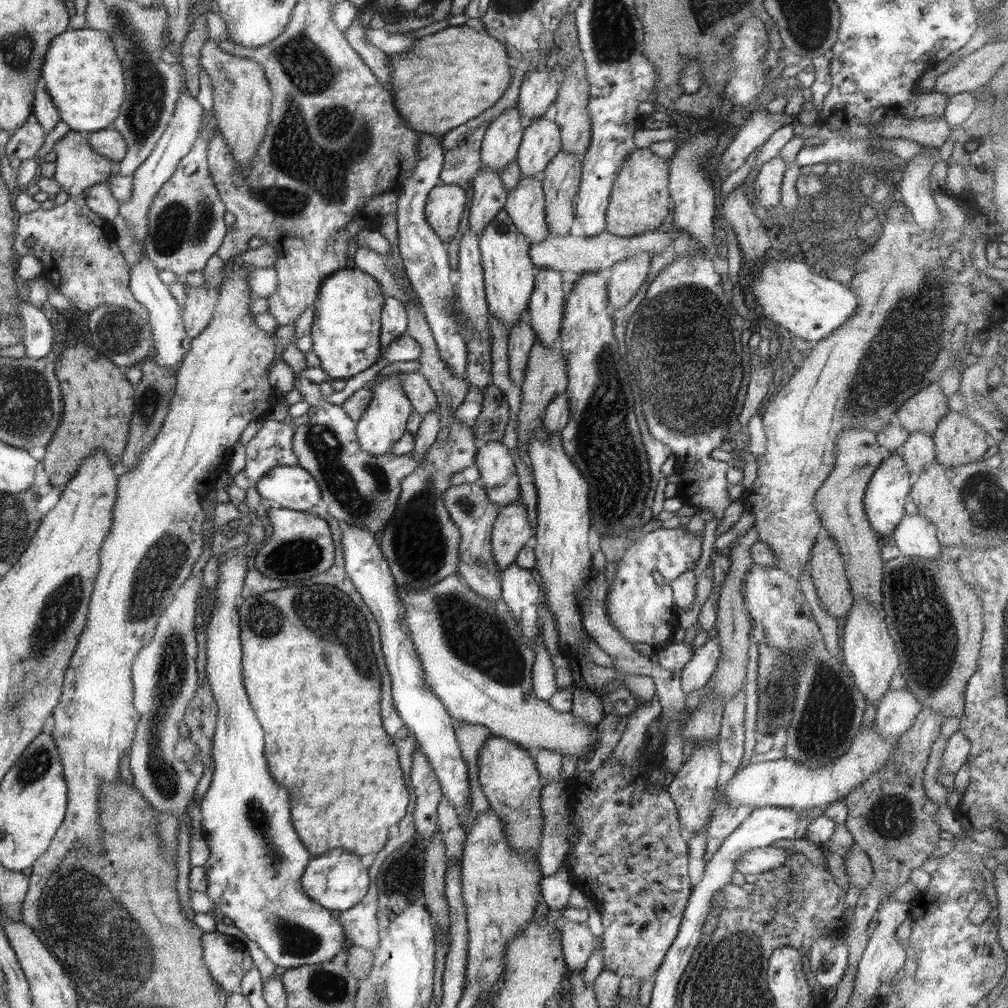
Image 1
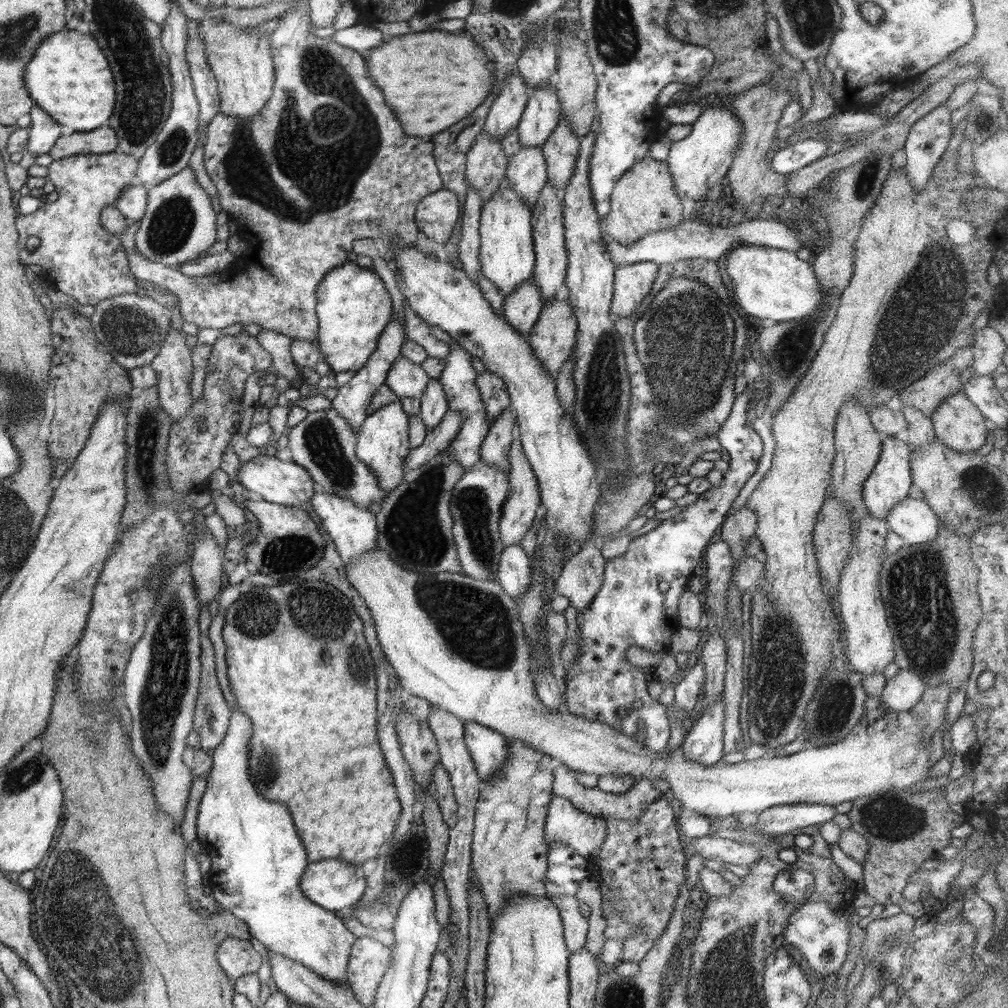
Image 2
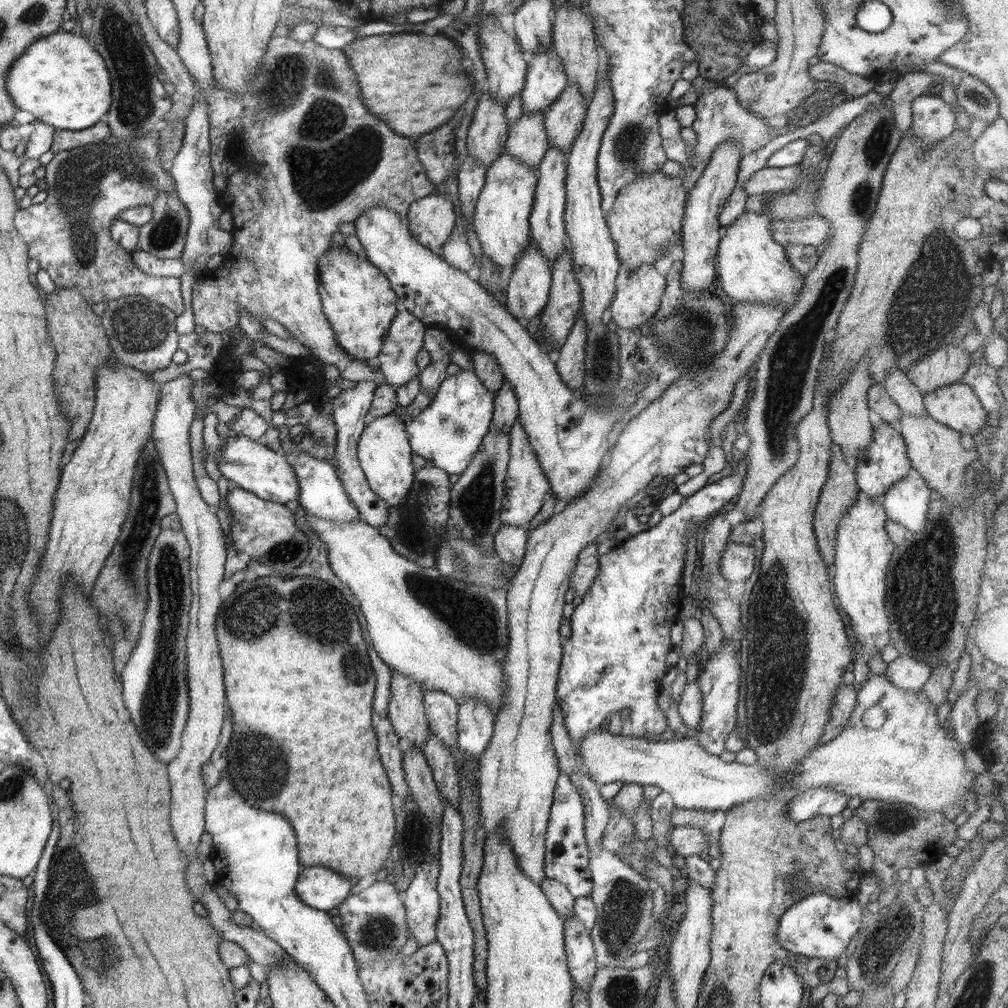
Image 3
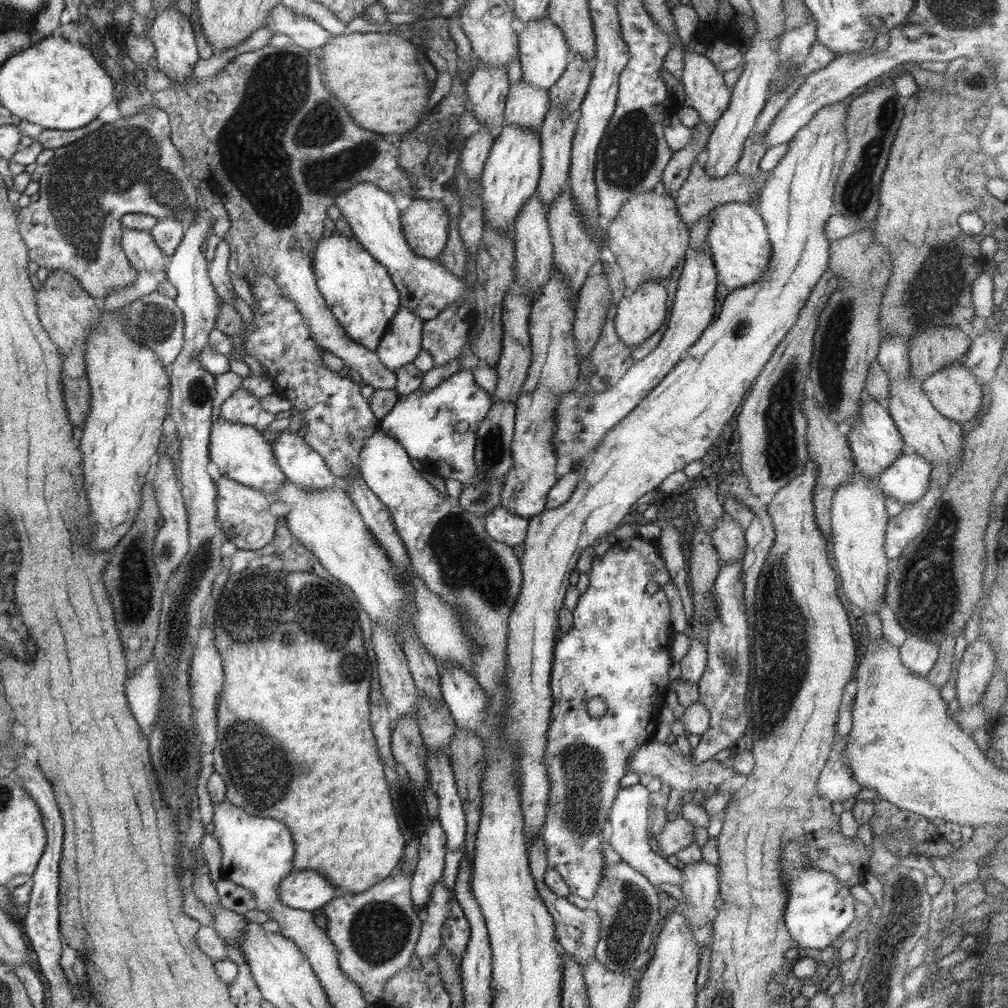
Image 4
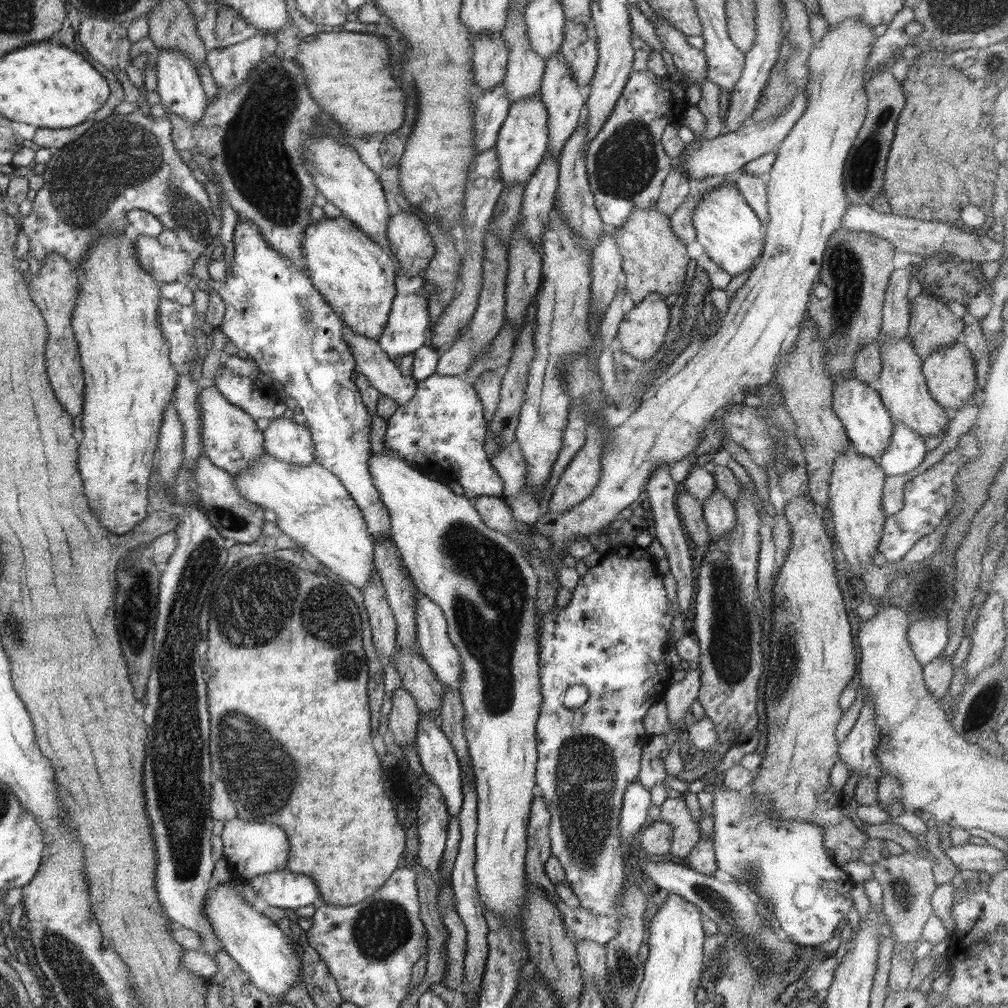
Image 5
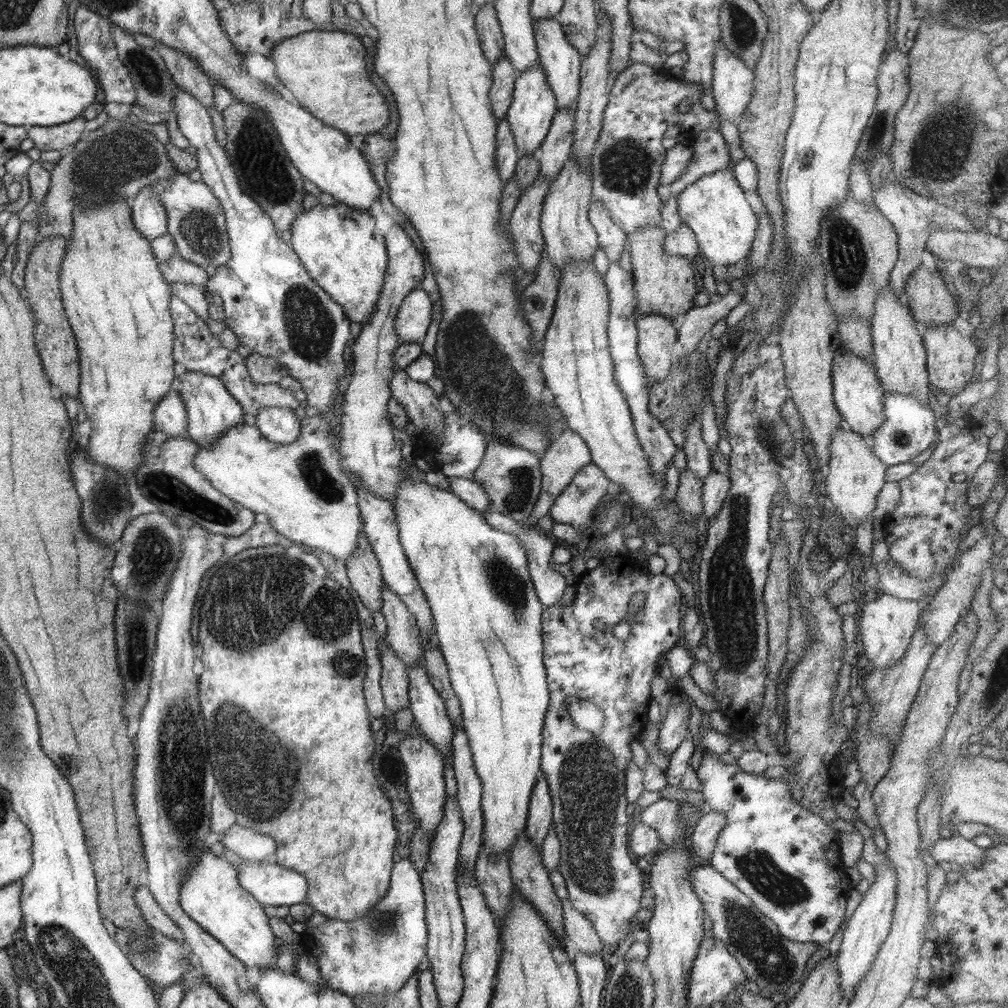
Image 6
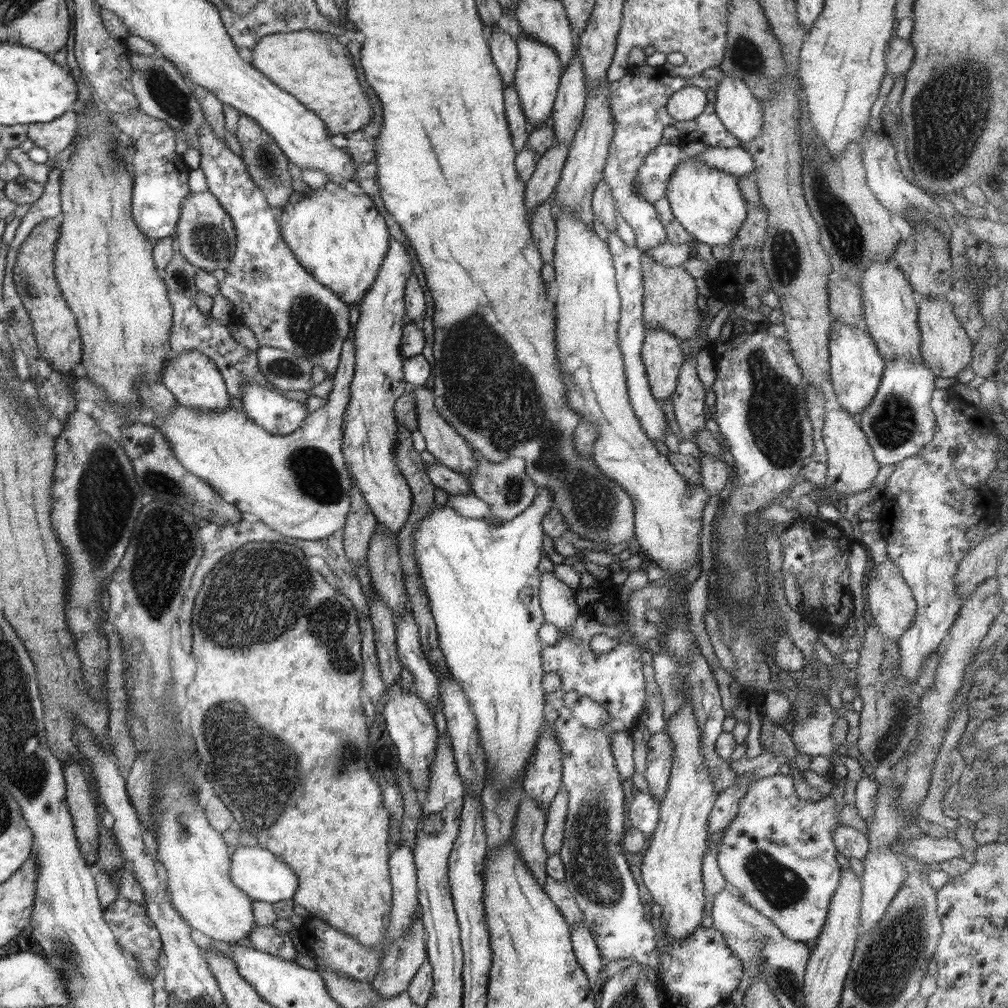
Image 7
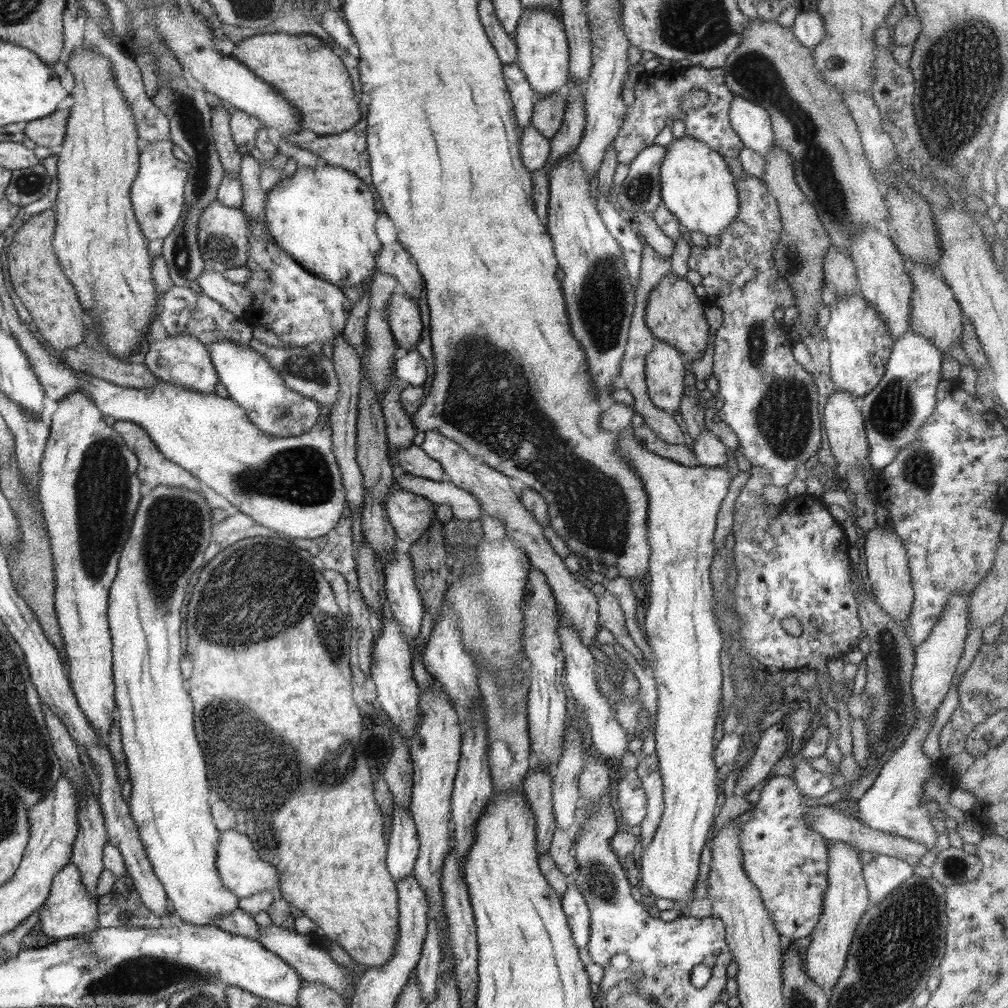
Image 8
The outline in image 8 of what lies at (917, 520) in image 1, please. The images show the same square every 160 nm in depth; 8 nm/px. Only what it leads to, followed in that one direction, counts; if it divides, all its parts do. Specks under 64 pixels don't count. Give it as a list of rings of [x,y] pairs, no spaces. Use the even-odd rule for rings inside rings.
[[[908,329],[894,342],[882,380],[866,396],[860,398],[859,402],[869,444],[868,467],[881,470],[888,466],[894,460],[896,453],[916,438],[920,426],[932,416],[936,404],[937,386],[942,379],[942,361],[942,352],[928,338],[920,336],[920,333],[912,329]]]

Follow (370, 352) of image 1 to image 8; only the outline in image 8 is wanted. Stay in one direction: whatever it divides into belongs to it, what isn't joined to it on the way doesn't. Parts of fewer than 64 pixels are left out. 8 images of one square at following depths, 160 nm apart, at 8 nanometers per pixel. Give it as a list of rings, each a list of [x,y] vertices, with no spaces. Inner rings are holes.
[[[330,163],[317,164],[315,167],[298,167],[292,177],[280,180],[269,190],[266,198],[265,224],[268,234],[280,249],[287,252],[290,258],[312,275],[340,289],[356,287],[360,290],[362,284],[366,284],[366,280],[376,274],[376,255],[382,246],[375,229],[378,214],[375,207],[376,198],[359,176]]]

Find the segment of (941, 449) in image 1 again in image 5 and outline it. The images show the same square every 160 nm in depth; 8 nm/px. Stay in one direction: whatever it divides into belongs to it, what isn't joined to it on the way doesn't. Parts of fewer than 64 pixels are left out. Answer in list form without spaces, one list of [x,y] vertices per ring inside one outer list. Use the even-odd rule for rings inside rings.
[[[956,342],[950,346],[940,346],[936,352],[930,352],[922,362],[926,384],[934,400],[950,412],[959,409],[966,401],[972,399],[976,388],[976,371],[974,358],[964,342]]]

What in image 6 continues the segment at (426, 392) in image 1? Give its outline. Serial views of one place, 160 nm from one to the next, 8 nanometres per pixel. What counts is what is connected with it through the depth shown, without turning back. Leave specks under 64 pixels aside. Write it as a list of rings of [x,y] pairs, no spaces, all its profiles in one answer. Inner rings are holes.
[[[413,289],[402,305],[398,306],[398,315],[394,321],[398,340],[402,342],[422,343],[432,321],[432,300],[423,289]]]

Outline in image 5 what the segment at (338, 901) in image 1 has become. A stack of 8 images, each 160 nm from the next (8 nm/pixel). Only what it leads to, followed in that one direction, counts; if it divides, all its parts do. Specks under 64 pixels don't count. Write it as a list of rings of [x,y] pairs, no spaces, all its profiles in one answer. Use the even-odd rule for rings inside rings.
[[[286,868],[281,871],[269,872],[260,876],[255,876],[248,881],[252,890],[260,897],[266,905],[276,906],[282,909],[298,909],[304,906],[316,905],[320,902],[320,891],[316,883],[306,875],[296,874]]]

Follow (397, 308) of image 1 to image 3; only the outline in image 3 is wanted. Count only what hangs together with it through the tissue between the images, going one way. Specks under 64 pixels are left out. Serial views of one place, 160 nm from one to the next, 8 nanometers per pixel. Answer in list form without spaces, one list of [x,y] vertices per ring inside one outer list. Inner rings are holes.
[[[363,380],[352,388],[334,391],[335,396],[333,397],[331,416],[337,430],[334,453],[335,461],[337,462],[337,475],[344,485],[348,498],[351,499],[359,510],[361,520],[378,529],[388,522],[389,505],[369,487],[357,457],[357,444],[363,429],[367,426],[370,419],[369,410],[373,401],[374,390],[376,390],[377,386],[377,382]]]

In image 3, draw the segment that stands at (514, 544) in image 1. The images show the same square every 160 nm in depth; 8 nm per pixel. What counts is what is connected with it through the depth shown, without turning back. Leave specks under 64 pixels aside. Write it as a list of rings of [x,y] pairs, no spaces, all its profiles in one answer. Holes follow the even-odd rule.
[[[516,422],[509,432],[509,463],[505,478],[506,494],[502,500],[501,522],[504,525],[528,528],[531,520],[540,512],[547,496],[551,493],[548,477],[540,466],[536,452],[531,447],[528,433],[520,422]]]

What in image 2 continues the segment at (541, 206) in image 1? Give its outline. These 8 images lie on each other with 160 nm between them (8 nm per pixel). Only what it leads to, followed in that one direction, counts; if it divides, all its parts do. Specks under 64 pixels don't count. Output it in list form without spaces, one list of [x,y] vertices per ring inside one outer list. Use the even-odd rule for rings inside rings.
[[[521,146],[510,158],[505,174],[510,185],[529,209],[536,204],[542,187],[549,180],[547,164],[540,147]]]

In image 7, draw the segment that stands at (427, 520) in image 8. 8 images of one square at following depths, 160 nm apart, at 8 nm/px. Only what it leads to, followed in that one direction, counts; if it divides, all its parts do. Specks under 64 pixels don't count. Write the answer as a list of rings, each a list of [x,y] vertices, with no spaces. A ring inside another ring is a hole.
[[[390,238],[389,249],[380,265],[376,282],[366,292],[360,302],[360,320],[353,328],[352,342],[355,348],[355,371],[349,386],[349,403],[343,416],[343,443],[341,446],[345,464],[350,476],[362,491],[368,506],[371,508],[376,520],[384,524],[393,532],[398,532],[408,522],[411,515],[413,496],[407,480],[400,474],[395,465],[395,446],[397,441],[397,420],[395,418],[395,404],[399,396],[404,394],[408,384],[403,377],[403,364],[405,359],[401,354],[402,327],[406,326],[406,304],[404,290],[408,278],[414,276],[411,259],[404,249],[404,245]]]

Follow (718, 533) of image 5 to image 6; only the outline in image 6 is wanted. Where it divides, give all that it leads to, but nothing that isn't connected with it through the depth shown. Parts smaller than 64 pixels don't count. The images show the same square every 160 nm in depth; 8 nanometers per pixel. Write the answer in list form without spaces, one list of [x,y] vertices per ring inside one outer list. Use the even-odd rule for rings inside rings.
[[[712,470],[706,476],[702,485],[703,514],[701,519],[708,521],[718,514],[724,499],[728,496],[730,487],[729,477],[721,472]]]

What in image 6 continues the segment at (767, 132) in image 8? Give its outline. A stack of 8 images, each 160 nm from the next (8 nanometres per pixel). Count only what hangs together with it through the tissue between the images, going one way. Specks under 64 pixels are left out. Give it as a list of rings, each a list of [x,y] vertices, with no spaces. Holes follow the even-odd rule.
[[[722,40],[717,42],[715,61],[713,66],[713,82],[711,84],[711,92],[716,102],[715,112],[724,119],[737,119],[747,108],[753,93],[752,79],[754,74],[751,68],[744,64],[737,56],[734,56]]]

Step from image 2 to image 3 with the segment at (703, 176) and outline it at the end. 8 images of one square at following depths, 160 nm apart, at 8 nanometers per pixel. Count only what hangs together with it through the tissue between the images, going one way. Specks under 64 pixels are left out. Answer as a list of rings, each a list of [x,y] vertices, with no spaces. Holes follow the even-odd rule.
[[[698,76],[691,82],[692,89],[697,94],[696,102],[693,104],[696,109],[696,120],[692,123],[695,130],[696,143],[686,143],[681,137],[682,125],[677,121],[674,110],[668,109],[659,118],[659,131],[662,137],[663,147],[666,156],[673,161],[678,161],[683,166],[683,170],[688,167],[705,167],[718,145],[726,141],[736,141],[744,154],[751,153],[758,148],[762,148],[774,137],[785,134],[789,130],[794,130],[798,126],[812,124],[816,118],[814,116],[804,116],[804,120],[799,120],[793,126],[786,126],[778,130],[776,127],[766,122],[762,118],[757,118],[751,110],[743,106],[736,96],[735,90],[724,85],[714,84],[708,78]]]

